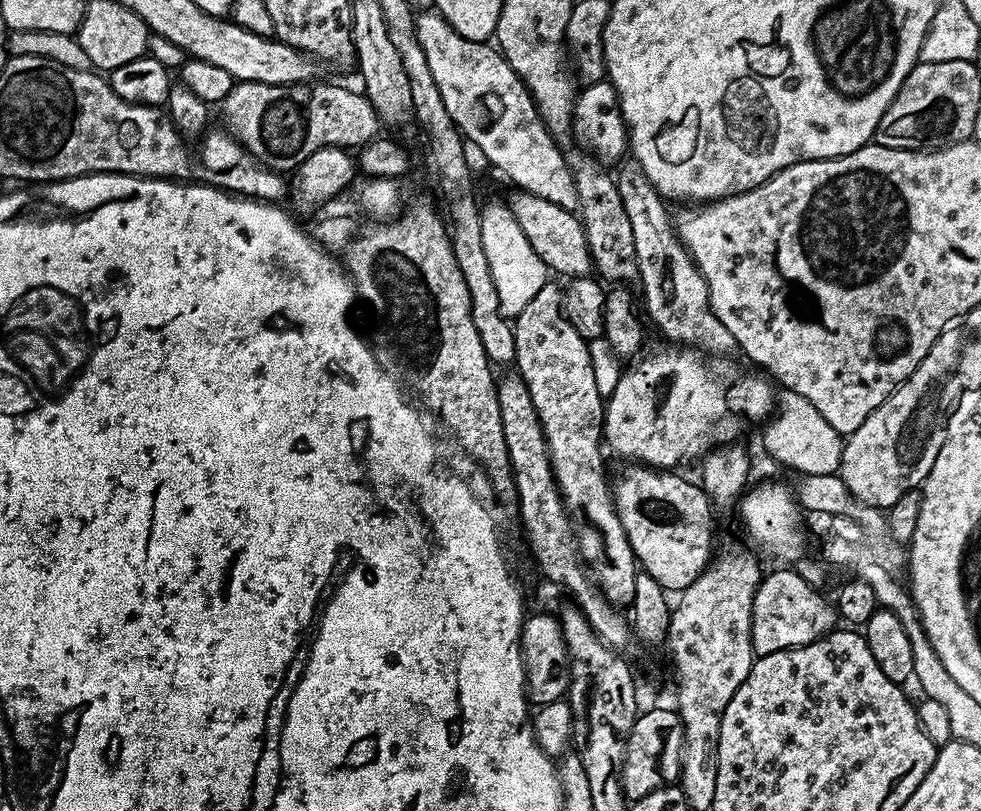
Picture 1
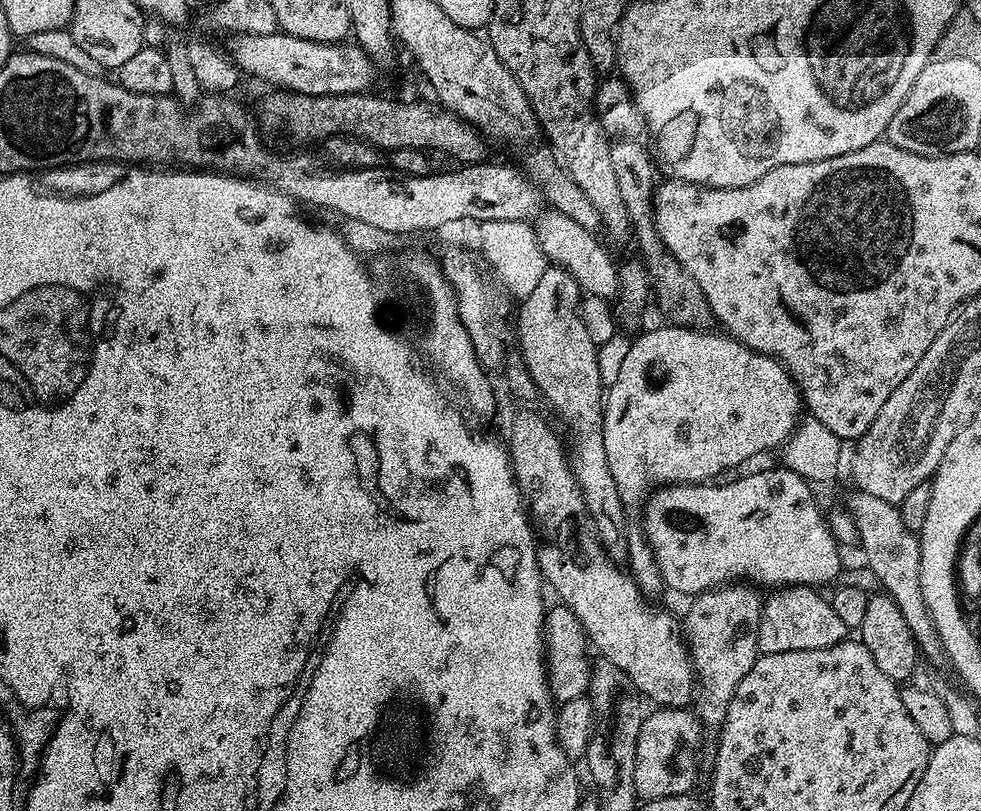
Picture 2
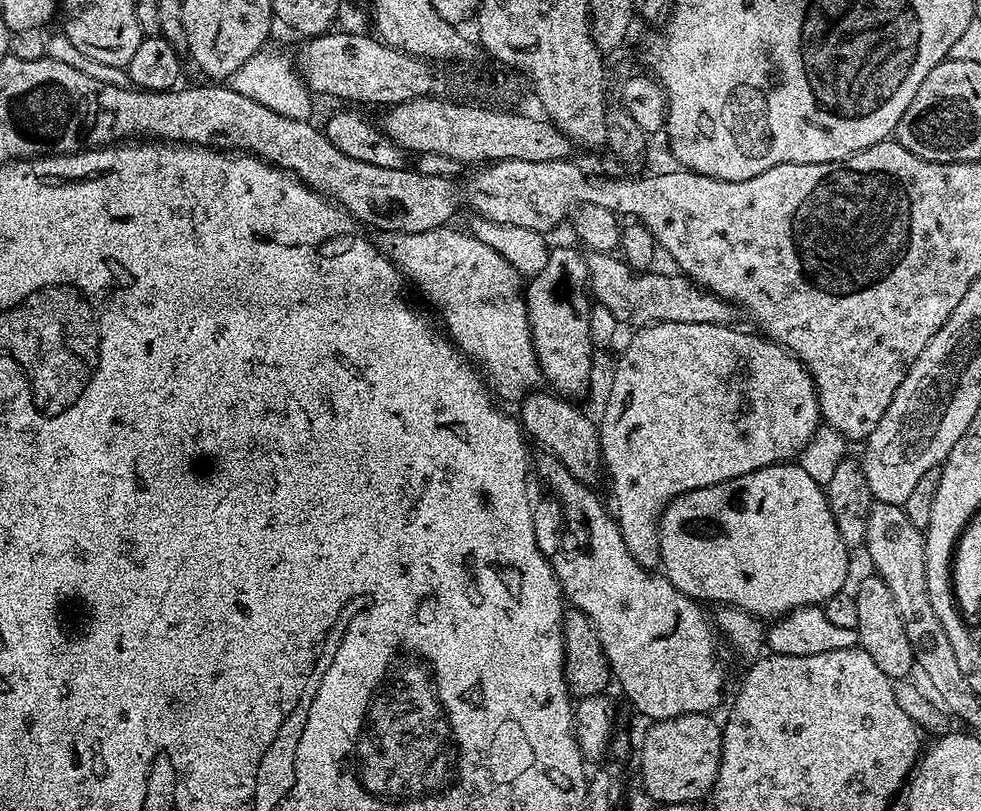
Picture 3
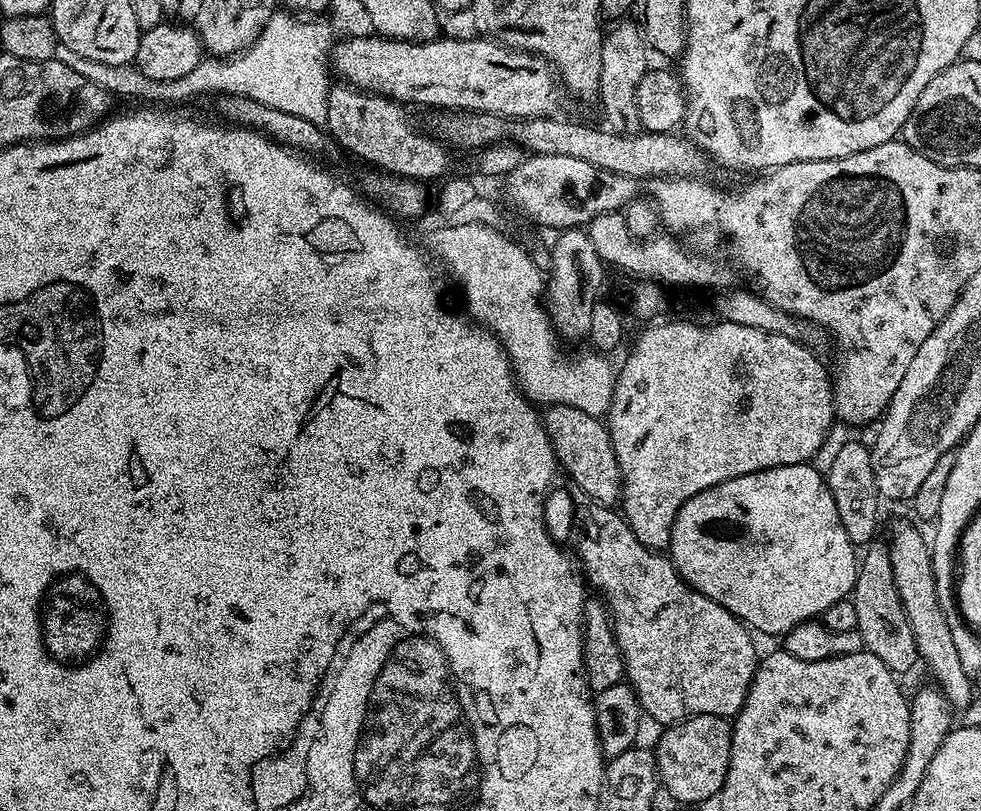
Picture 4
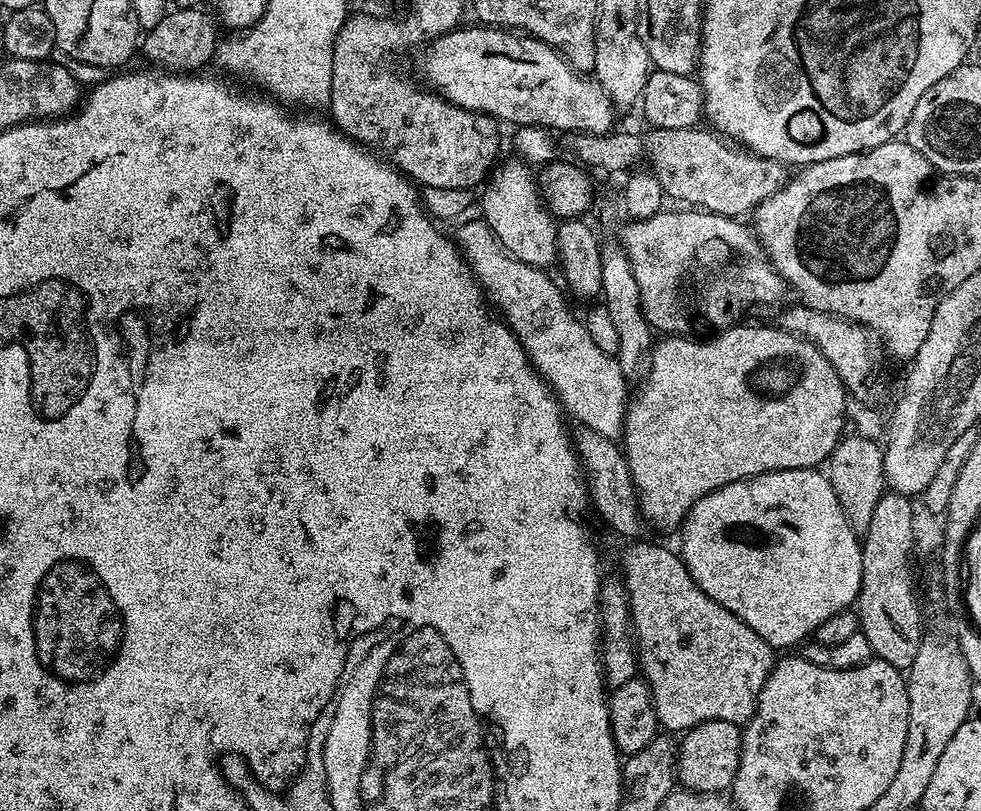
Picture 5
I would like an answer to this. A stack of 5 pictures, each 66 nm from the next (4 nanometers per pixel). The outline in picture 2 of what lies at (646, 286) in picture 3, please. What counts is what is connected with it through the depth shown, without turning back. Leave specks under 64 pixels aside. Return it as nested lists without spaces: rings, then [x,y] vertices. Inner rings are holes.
[[[544,210],[535,217],[534,227],[538,246],[542,246],[542,254],[555,267],[565,268],[578,282],[581,293],[597,296],[599,300],[611,301],[616,295],[618,286],[617,261],[596,241],[597,235],[578,226],[578,222],[566,218],[566,214],[555,210]]]

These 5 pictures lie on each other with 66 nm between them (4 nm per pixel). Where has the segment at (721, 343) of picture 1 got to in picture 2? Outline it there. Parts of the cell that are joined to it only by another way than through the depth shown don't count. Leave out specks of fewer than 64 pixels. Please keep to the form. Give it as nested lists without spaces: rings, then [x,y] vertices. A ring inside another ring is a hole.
[[[620,138],[612,144],[610,150],[610,162],[614,165],[614,175],[618,182],[618,190],[622,194],[622,202],[626,202],[626,210],[632,219],[634,240],[640,243],[640,248],[646,255],[648,274],[652,277],[654,300],[660,303],[660,312],[665,316],[665,321],[682,328],[703,329],[713,323],[714,317],[708,311],[708,303],[698,290],[694,278],[665,251],[664,243],[656,229],[656,223],[652,220],[652,194],[658,183],[658,168],[654,163],[654,156],[647,147],[639,144],[636,138]]]

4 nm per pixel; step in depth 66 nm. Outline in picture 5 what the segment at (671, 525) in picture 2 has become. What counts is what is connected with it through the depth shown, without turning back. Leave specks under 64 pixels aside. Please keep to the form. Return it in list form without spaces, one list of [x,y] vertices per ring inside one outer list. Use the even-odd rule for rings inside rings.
[[[778,470],[771,473],[771,480],[772,496],[713,494],[699,500],[684,518],[678,555],[694,582],[714,602],[742,618],[773,650],[792,650],[795,644],[803,645],[826,618],[855,605],[862,586],[862,540],[850,526],[823,471]]]

